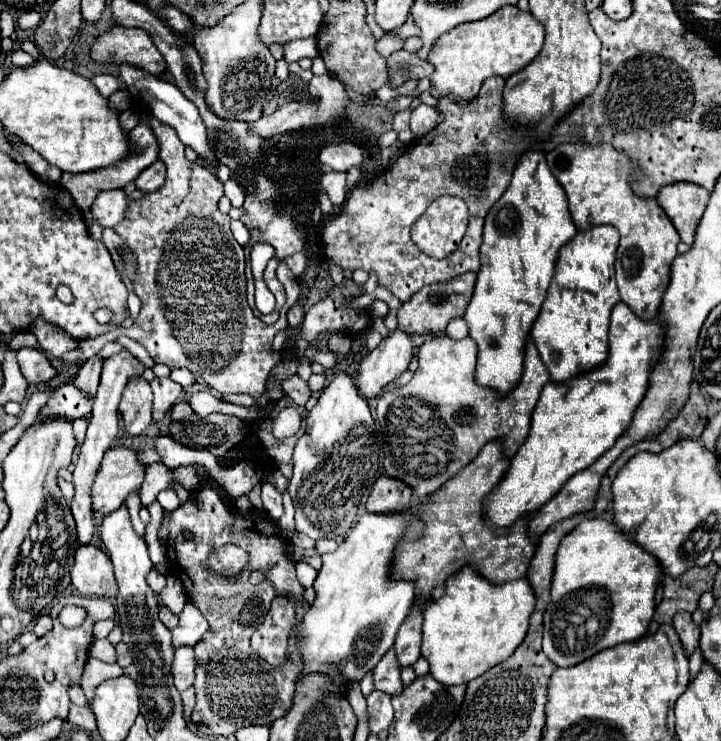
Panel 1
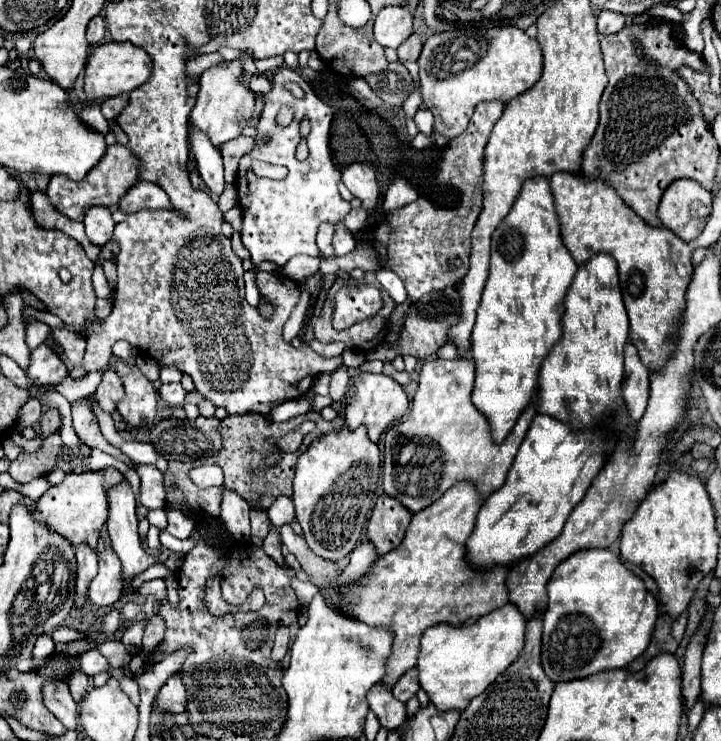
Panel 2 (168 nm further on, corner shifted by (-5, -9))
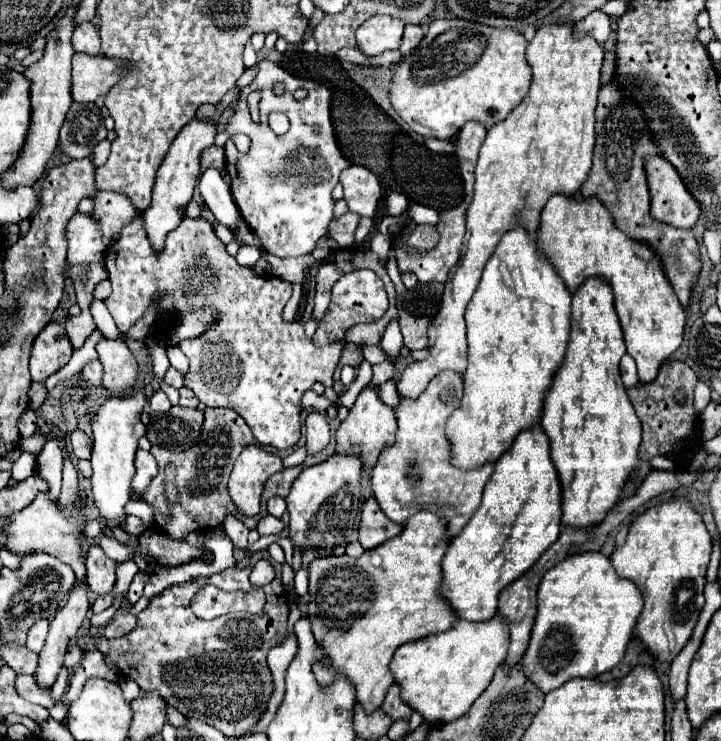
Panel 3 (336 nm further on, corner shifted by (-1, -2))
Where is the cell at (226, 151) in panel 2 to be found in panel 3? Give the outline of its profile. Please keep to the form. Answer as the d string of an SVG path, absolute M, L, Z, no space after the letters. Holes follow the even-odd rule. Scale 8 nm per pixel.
M211 145L203 151L201 155L201 171L205 171L207 167L215 167L219 171L225 171L225 149Z

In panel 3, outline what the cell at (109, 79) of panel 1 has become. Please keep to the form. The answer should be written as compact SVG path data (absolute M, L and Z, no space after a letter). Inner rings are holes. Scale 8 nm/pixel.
M73 103L61 127L59 143L67 157L83 159L93 155L93 147L105 139L105 135L107 129L95 103Z

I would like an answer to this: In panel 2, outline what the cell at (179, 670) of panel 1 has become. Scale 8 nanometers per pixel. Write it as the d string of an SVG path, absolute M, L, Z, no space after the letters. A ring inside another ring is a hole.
M173 674L159 690L159 694L155 696L155 702L153 702L159 710L163 712L171 712L171 714L179 714L179 712L185 712L185 706L187 706L187 692L185 692L185 686L181 682L181 676L179 674Z

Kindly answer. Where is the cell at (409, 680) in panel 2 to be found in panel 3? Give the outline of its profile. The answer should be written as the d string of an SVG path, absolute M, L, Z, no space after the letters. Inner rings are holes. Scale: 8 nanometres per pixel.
M395 683L389 691L387 691L387 697L381 705L381 709L393 717L393 721L397 719L409 719L411 717L411 707L401 699L401 687Z

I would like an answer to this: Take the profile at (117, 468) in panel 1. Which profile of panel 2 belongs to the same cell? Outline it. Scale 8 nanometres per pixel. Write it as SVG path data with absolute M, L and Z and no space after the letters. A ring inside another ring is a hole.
M105 468L101 472L89 474L67 474L65 480L57 486L51 486L37 502L35 520L43 522L51 532L67 538L71 546L89 544L93 550L97 548L99 532L107 520L107 488L121 482L123 474L115 468Z

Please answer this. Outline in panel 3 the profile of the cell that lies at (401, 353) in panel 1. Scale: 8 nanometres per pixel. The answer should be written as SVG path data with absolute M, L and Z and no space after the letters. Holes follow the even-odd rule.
M367 385L355 405L349 409L349 415L345 421L341 421L337 433L335 433L335 439L337 439L337 453L347 453L351 451L353 445L359 445L361 447L361 455L363 455L363 465L365 467L373 467L381 449L385 445L391 445L395 441L395 431L397 431L397 419L395 419L395 409L385 405L379 397L379 387L377 385Z

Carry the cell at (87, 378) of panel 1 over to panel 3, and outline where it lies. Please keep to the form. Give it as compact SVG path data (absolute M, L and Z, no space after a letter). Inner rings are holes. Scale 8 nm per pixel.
M75 429L71 435L69 435L69 441L71 441L71 449L73 449L73 455L77 459L89 459L91 455L91 439L85 431L81 429Z

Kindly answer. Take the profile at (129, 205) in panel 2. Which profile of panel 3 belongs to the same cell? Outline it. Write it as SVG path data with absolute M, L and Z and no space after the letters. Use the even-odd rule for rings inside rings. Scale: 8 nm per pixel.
M101 191L93 195L95 209L93 217L99 219L101 231L103 231L103 241L111 243L119 237L121 227L131 221L137 215L135 205L125 193L115 193L115 191Z

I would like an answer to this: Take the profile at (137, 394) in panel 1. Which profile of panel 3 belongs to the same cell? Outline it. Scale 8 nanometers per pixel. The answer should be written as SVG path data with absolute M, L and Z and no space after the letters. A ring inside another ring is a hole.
M101 339L97 353L99 353L99 361L105 367L103 387L111 395L117 395L117 397L119 395L123 397L129 391L133 391L137 377L139 377L139 367L137 367L133 353L125 345L125 341L123 339L117 339L117 341Z

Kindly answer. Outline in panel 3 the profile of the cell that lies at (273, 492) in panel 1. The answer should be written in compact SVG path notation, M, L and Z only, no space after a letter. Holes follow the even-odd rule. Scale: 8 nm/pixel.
M417 511L401 535L389 539L387 543L365 551L359 559L351 559L347 555L341 557L317 557L309 565L309 595L311 603L307 613L313 621L313 635L319 645L323 645L325 653L331 659L331 669L315 665L315 675L319 683L331 683L335 673L347 675L357 687L357 701L367 709L367 713L381 707L387 689L393 685L391 675L391 659L399 645L417 641L427 635L435 635L453 627L459 615L453 611L449 601L441 595L441 561L449 547L447 535L447 519L439 517L433 511Z

